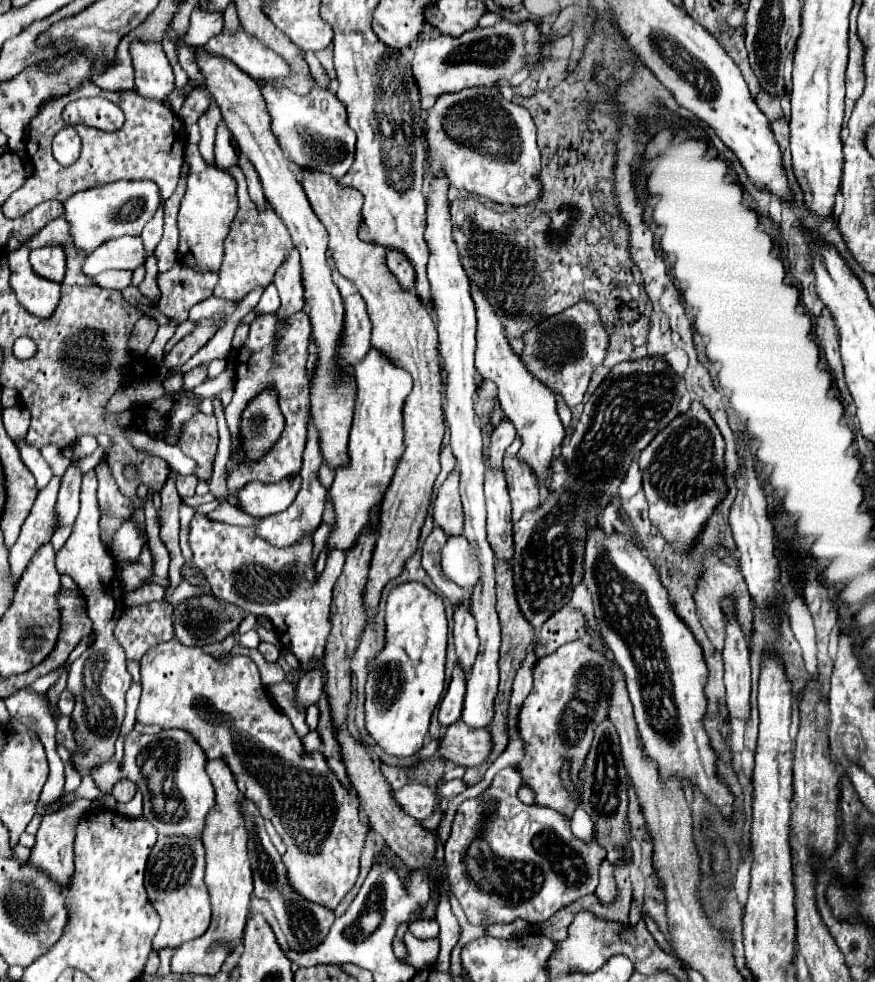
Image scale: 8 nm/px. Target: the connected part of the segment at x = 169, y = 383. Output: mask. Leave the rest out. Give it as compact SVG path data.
M173 374L162 385L169 393L179 393L183 390L183 374Z

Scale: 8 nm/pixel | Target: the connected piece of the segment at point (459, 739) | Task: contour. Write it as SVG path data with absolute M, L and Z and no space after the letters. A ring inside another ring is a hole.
M463 721L449 725L439 739L439 757L463 767L481 765L493 749L493 741L487 729L467 729Z

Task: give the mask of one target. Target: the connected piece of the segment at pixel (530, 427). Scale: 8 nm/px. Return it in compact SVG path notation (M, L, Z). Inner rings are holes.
M469 281L469 283L471 283L471 297L475 303L475 311L477 311L475 367L483 379L489 379L497 385L497 401L501 405L503 413L515 425L515 429L523 441L519 457L523 461L527 461L529 467L533 469L533 473L543 481L545 477L549 477L547 469L551 465L553 449L557 449L565 439L565 429L563 429L563 423L555 409L555 397L543 383L535 381L535 377L531 377L531 373L527 373L527 367L523 365L519 355L515 355L515 351L511 349L511 345L505 337L505 329L503 329L499 317L495 315L491 303L487 301L485 293L479 289L479 285L475 285L475 281Z

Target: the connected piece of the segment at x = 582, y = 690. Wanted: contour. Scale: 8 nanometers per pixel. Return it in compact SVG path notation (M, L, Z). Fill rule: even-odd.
M573 641L573 643L561 645L555 653L537 661L537 665L533 669L533 689L531 689L529 697L525 699L525 703L521 705L521 711L519 711L519 717L517 717L519 737L525 743L525 757L521 759L521 763L515 765L515 769L521 775L521 785L529 787L535 793L535 801L533 801L535 805L555 809L555 811L563 813L567 819L573 817L573 811L577 809L577 805L581 801L579 773L583 771L583 765L585 765L585 759L587 759L587 753L589 753L589 747L591 747L591 741L593 741L593 731L595 731L597 723L607 717L609 693L611 693L609 663L603 655L593 651L583 641ZM565 759L571 761L569 777L573 781L573 787L575 787L577 795L571 795L561 781L561 767L563 767Z

